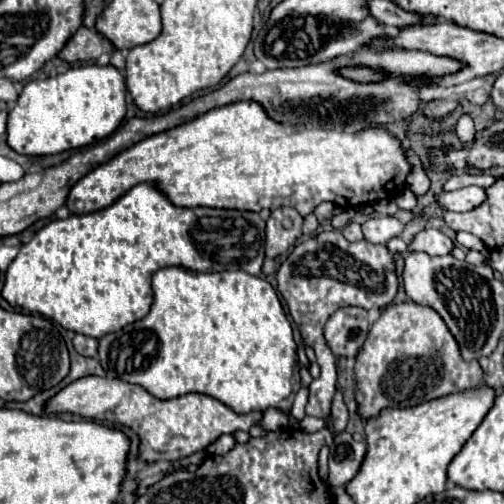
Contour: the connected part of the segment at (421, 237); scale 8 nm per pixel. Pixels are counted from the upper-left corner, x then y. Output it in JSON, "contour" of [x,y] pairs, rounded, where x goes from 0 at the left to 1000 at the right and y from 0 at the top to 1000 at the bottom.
{"contour":[[[839,454],[812,482],[812,498],[843,498],[851,506],[887,506],[895,494],[899,478],[867,454]]]}

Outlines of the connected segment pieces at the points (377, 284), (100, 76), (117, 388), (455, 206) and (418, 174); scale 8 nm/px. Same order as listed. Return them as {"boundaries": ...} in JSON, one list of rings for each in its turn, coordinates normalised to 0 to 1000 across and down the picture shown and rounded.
{"boundaries":[[[[641,458],[585,486],[577,506],[558,522],[550,538],[550,562],[550,573],[569,597],[581,637],[593,645],[601,677],[625,692],[629,720],[637,728],[633,752],[621,752],[613,764],[617,780],[605,815],[609,823],[649,831],[665,784],[669,736],[665,704],[641,669],[641,649],[657,621],[665,621],[673,609],[712,605],[720,613],[756,613],[760,605],[776,601],[788,581],[780,510],[764,486],[740,486],[724,474],[696,482],[677,466],[677,458]]],[[[161,129],[113,153],[65,157],[18,220],[14,284],[42,308],[109,308],[185,288],[240,248],[252,216],[248,185],[248,153],[224,129]]],[[[185,744],[161,748],[161,756],[145,756],[145,764],[133,764],[129,772],[121,772],[121,780],[113,780],[97,796],[93,819],[149,819],[149,823],[161,823],[161,827],[173,827],[185,835],[220,835],[220,839],[252,843],[264,855],[272,855],[272,863],[280,867],[280,911],[288,911],[296,919],[367,911],[391,895],[411,891],[438,863],[466,859],[466,855],[494,855],[502,843],[518,843],[518,831],[522,831],[518,815],[478,823],[478,819],[466,819],[446,800],[438,800],[435,792],[423,792],[423,788],[403,784],[403,780],[371,780],[371,784],[355,784],[355,788],[319,796],[319,792],[296,784],[276,764],[260,764],[260,760],[248,760],[240,752],[208,752],[208,748],[185,748]]],[[[931,367],[895,383],[871,383],[867,399],[887,419],[935,419],[966,399],[966,379],[946,367]]],[[[808,296],[808,312],[812,312],[812,323],[819,327],[815,347],[808,351],[808,367],[812,367],[812,375],[815,375],[827,391],[835,391],[835,387],[843,387],[843,383],[851,379],[855,355],[847,351],[847,343],[843,343],[835,319],[823,312],[823,304],[819,304],[815,296]]]]}

